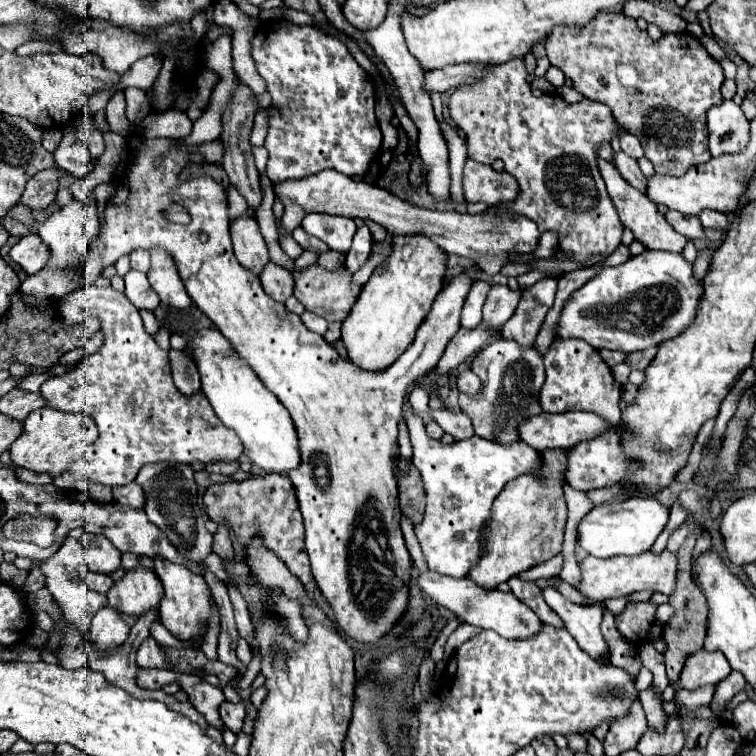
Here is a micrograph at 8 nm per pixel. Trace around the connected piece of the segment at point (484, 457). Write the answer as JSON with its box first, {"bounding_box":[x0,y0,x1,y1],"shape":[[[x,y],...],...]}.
{"bounding_box":[406,411,542,579],"shape":[[[406,411],[406,423],[414,445],[412,465],[418,469],[426,491],[424,519],[414,525],[424,559],[428,569],[440,575],[456,579],[466,577],[468,569],[480,559],[482,525],[490,517],[492,501],[510,479],[526,473],[542,477],[542,457],[536,449],[522,441],[508,445],[472,437],[446,445],[430,439],[424,431],[424,421],[412,411]]]}

